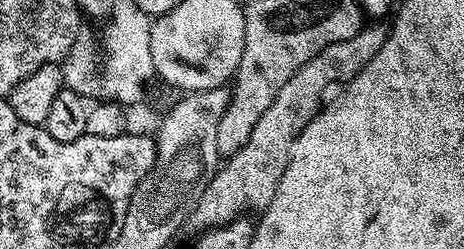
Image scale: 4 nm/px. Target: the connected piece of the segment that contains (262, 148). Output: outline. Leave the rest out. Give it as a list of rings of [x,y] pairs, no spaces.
[[[382,22],[371,24],[374,25],[371,28],[370,25],[363,27],[362,31],[356,34],[356,38],[348,38],[348,42],[332,42],[332,46],[324,46],[324,50],[320,50],[320,54],[316,54],[316,58],[312,58],[312,62],[304,62],[304,66],[300,66],[300,70],[296,70],[296,74],[292,74],[292,78],[288,78],[288,82],[284,82],[280,94],[276,94],[276,99],[272,101],[272,106],[268,106],[268,110],[264,110],[264,114],[260,117],[260,122],[256,122],[256,126],[252,126],[252,135],[248,137],[248,142],[244,142],[244,146],[240,146],[237,154],[229,157],[219,167],[208,182],[204,194],[200,194],[200,202],[196,202],[193,212],[190,213],[189,223],[191,225],[195,224],[198,230],[217,228],[219,224],[230,224],[233,220],[250,214],[246,212],[255,211],[254,213],[257,213],[270,205],[272,194],[276,194],[276,186],[280,186],[280,178],[290,161],[292,146],[304,130],[304,126],[308,126],[308,122],[322,107],[324,97],[327,95],[326,87],[329,84],[345,85],[356,73],[364,70],[364,66],[368,66],[368,62],[372,62],[372,58],[380,50],[380,46],[384,46],[388,31],[387,25]]]

